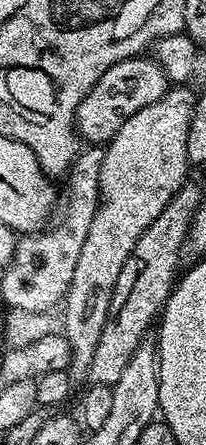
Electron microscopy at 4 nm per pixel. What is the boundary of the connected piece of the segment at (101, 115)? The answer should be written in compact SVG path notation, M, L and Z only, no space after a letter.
M137 55L127 57L124 61L114 63L94 87L90 87L90 95L82 99L76 112L74 128L81 138L88 143L107 143L113 135L134 115L134 111L142 111L142 107L150 107L150 103L158 103L162 95L170 88L170 82L164 68L151 56Z

